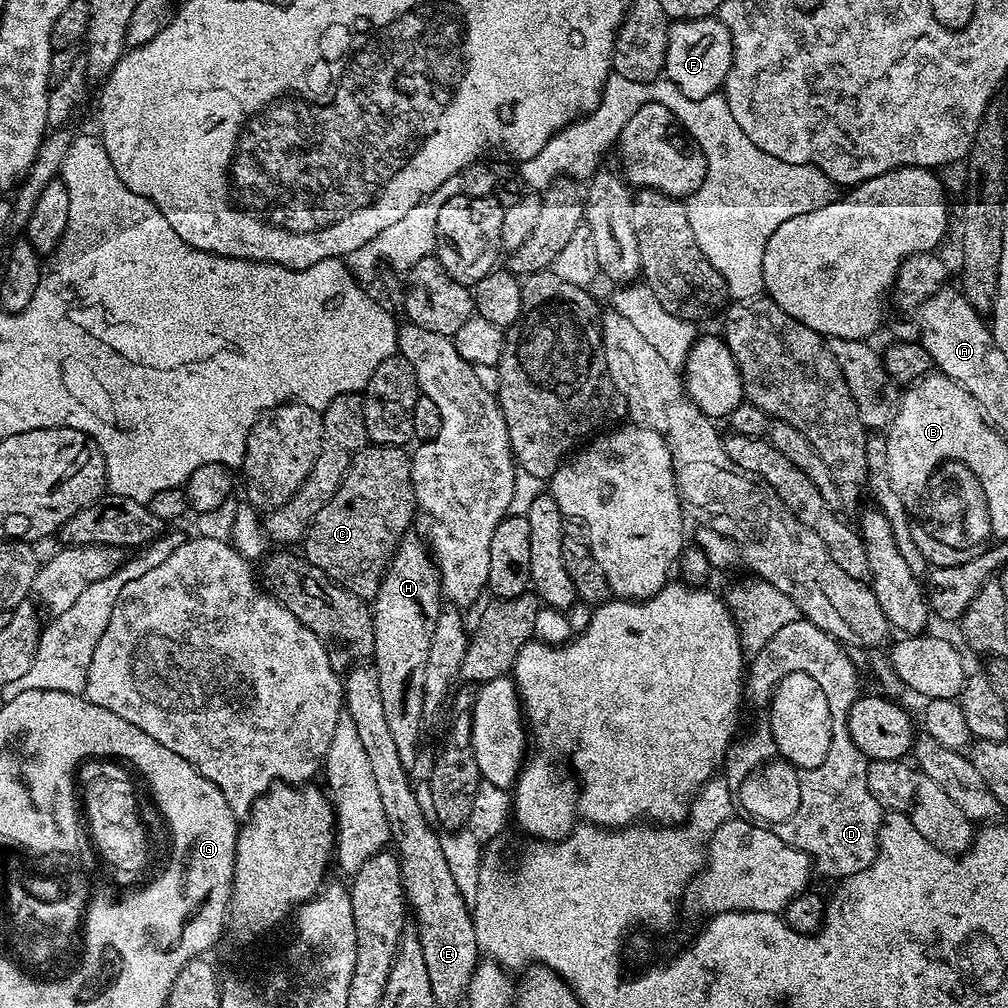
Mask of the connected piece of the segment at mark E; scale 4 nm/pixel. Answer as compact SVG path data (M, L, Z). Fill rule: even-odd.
M360 662L349 667L347 672L348 677L345 675L342 680L344 708L350 714L350 718L354 718L358 739L366 749L366 758L370 758L370 771L374 773L374 783L377 784L378 794L382 797L382 810L386 810L388 834L394 848L396 844L395 851L400 861L400 877L404 879L406 904L410 909L411 919L412 916L416 919L414 931L416 937L422 942L422 959L426 961L426 974L430 974L430 986L434 992L434 998L440 1006L456 1004L459 1000L461 1003L462 993L467 989L468 981L471 980L472 972L481 955L474 934L469 901L462 898L458 886L454 883L454 874L450 874L450 866L447 865L440 849L440 836L432 829L433 821L427 820L422 806L418 806L413 781L408 781L409 769L405 768L402 758L398 758L398 746L390 735L390 729L386 723L386 709L382 707L382 690L378 690L378 674L375 667L368 662Z

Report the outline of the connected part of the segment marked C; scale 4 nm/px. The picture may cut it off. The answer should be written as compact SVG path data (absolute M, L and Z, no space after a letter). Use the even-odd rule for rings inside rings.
M365 446L352 457L352 465L346 470L334 498L330 498L312 520L302 541L302 555L334 583L341 584L365 602L375 601L388 561L411 529L408 527L415 516L418 516L418 509L412 485L411 455L400 446Z

